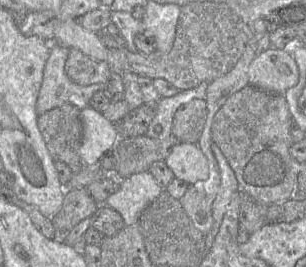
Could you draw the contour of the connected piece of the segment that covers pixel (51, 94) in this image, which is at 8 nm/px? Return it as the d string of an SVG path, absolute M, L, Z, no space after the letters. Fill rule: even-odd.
M58 43L50 44L50 55L36 102L38 116L65 103L71 103L80 110L87 108L94 93L106 87L104 83L89 86L74 83L65 72L68 54L69 48Z

